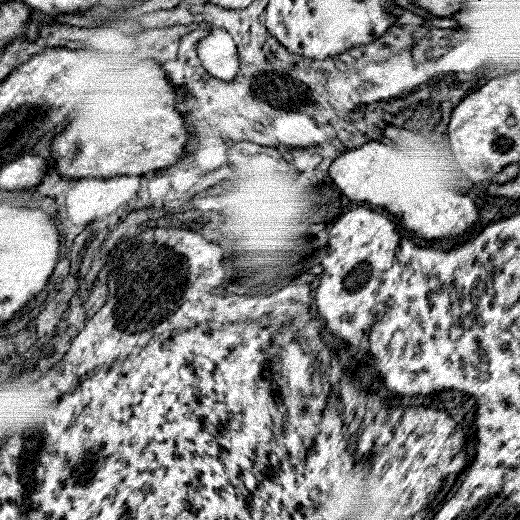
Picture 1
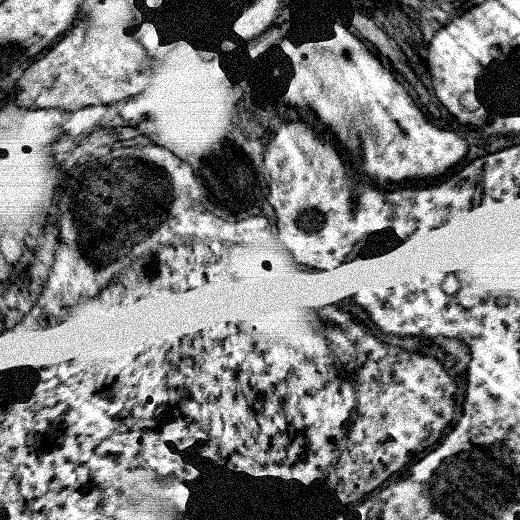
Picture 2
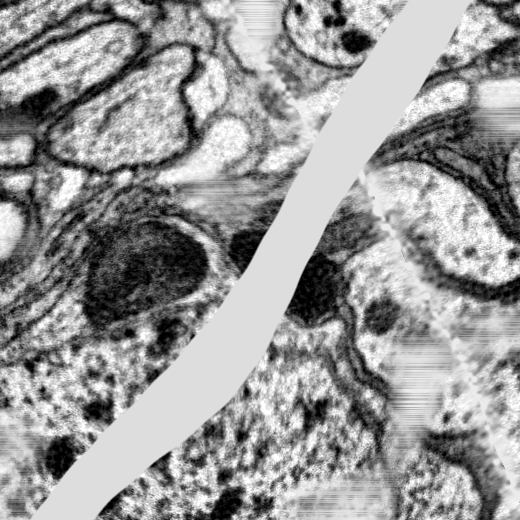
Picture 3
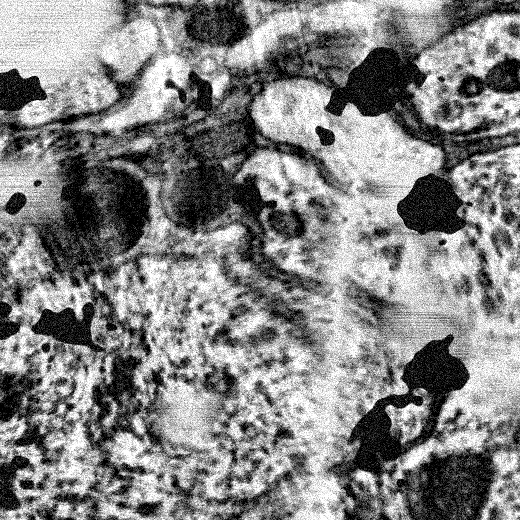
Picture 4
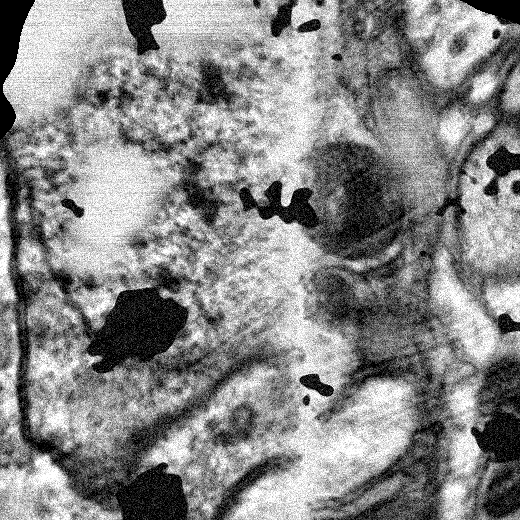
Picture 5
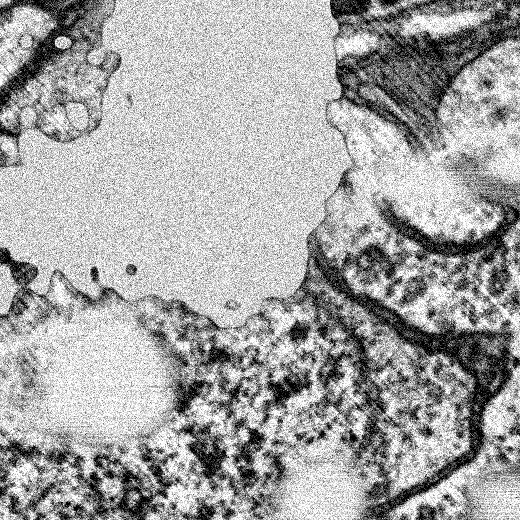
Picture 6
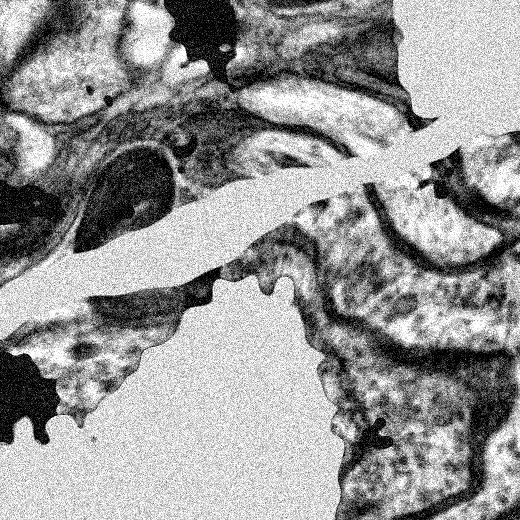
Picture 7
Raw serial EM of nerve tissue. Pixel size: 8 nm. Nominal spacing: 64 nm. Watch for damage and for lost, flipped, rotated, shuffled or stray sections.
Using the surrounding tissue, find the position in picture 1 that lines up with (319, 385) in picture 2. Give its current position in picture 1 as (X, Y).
(334, 470)

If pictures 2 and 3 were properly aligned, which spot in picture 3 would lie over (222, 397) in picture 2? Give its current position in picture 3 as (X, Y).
(273, 507)

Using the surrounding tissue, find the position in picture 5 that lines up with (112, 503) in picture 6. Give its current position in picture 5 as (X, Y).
(132, 86)

